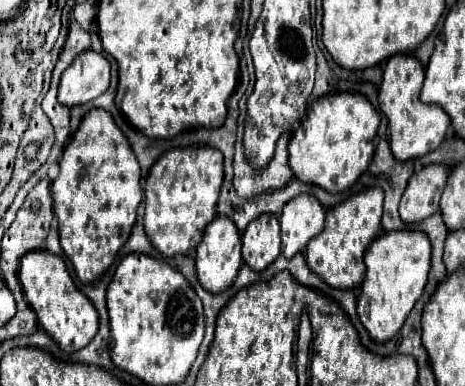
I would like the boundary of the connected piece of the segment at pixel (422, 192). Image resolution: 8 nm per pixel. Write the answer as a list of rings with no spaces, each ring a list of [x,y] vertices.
[[[432,163],[410,177],[400,201],[400,217],[404,223],[422,221],[438,211],[446,177],[448,167],[438,163]]]

